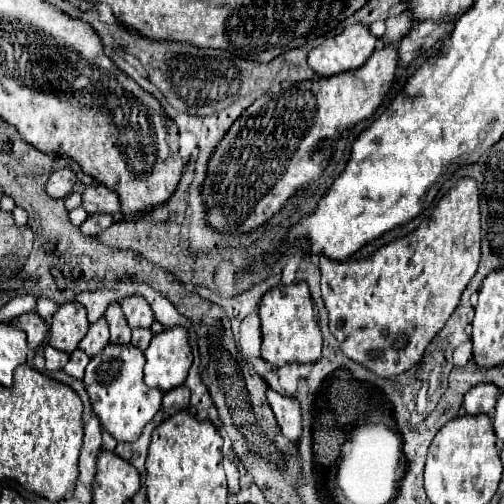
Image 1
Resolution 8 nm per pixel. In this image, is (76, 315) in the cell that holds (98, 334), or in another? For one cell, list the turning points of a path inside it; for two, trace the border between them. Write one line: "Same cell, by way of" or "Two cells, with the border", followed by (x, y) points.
Two cells, with the border (78, 349), (78, 344), (80, 343), (80, 340), (82, 340), (82, 338), (86, 336), (91, 325)

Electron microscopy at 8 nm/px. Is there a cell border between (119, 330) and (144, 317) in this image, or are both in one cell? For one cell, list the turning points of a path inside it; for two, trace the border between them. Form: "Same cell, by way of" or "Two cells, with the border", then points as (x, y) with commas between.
Two cells, with the border (120, 304), (124, 316), (126, 317), (126, 320), (128, 321), (128, 324), (130, 325), (131, 329)

